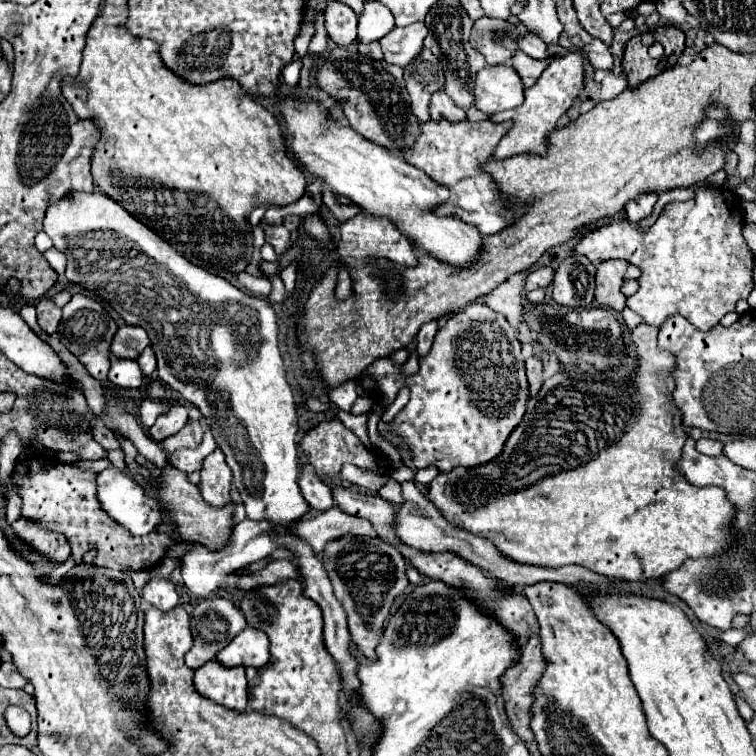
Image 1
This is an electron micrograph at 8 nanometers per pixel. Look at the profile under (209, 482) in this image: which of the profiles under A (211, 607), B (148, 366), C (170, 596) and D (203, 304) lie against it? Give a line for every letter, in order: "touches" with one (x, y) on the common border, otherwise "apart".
A: apart
B: apart
C: apart
D: touches (228, 466)

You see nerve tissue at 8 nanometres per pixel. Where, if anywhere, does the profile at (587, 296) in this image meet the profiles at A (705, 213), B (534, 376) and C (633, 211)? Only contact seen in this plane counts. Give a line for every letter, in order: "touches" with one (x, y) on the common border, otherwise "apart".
A: touches (586, 257)
B: apart
C: apart

